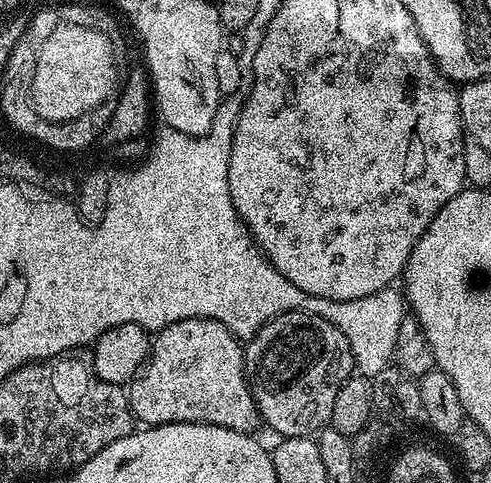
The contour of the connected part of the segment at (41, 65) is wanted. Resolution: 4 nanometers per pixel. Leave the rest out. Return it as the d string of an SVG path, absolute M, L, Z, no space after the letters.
M61 22L39 46L36 62L32 68L32 104L44 119L51 123L65 123L94 111L100 99L107 94L112 84L113 59L109 59L108 45L100 35L81 30L78 23Z

